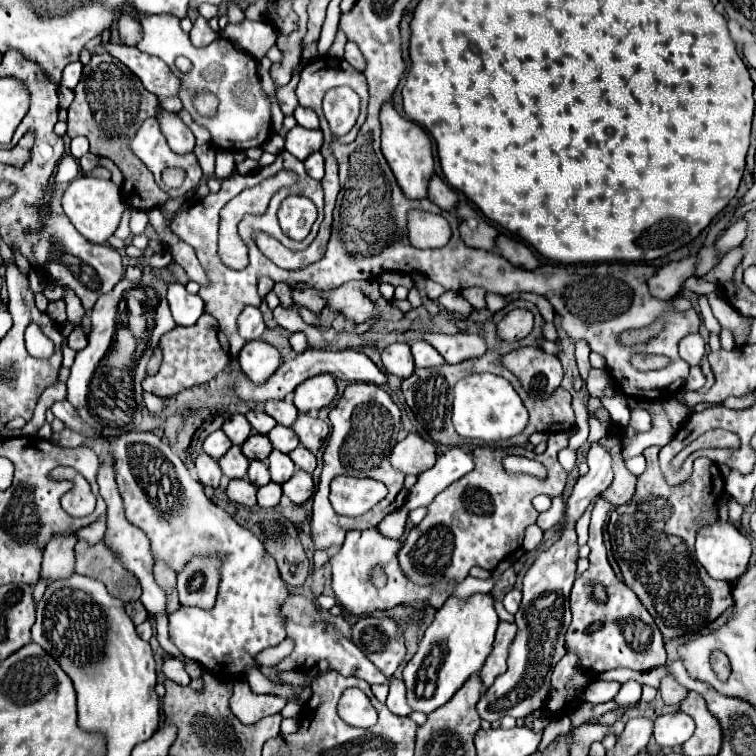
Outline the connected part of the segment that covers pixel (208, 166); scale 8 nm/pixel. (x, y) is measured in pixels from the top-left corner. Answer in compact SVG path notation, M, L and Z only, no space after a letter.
M195 146L194 153L203 171L203 176L212 177L215 170L216 151L210 146Z

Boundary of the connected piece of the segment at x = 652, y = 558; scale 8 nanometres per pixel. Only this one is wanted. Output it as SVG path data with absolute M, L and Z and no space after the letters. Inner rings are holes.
M657 446L643 452L647 458L647 470L637 478L633 498L613 510L609 518L609 536L613 556L623 572L625 584L641 596L641 602L649 608L649 612L653 612L663 638L669 640L693 634L713 622L721 616L721 612L733 606L733 596L731 584L707 576L705 568L701 568L693 556L693 544L699 529L695 516L715 508L719 496L724 493L719 466L709 458L697 458L691 478L685 484L669 486L661 476L657 452ZM713 482L720 482L718 497Z

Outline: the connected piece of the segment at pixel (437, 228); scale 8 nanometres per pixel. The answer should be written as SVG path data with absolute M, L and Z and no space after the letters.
M425 210L409 212L409 244L413 248L439 248L449 242L451 230L445 218Z

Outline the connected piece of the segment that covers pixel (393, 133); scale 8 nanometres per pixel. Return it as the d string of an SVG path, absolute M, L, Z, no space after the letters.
M385 102L379 112L379 122L381 122L381 150L383 156L387 158L401 190L409 198L425 198L427 196L427 182L433 176L433 148L431 148L431 138L427 132L413 120L403 118L391 102Z

